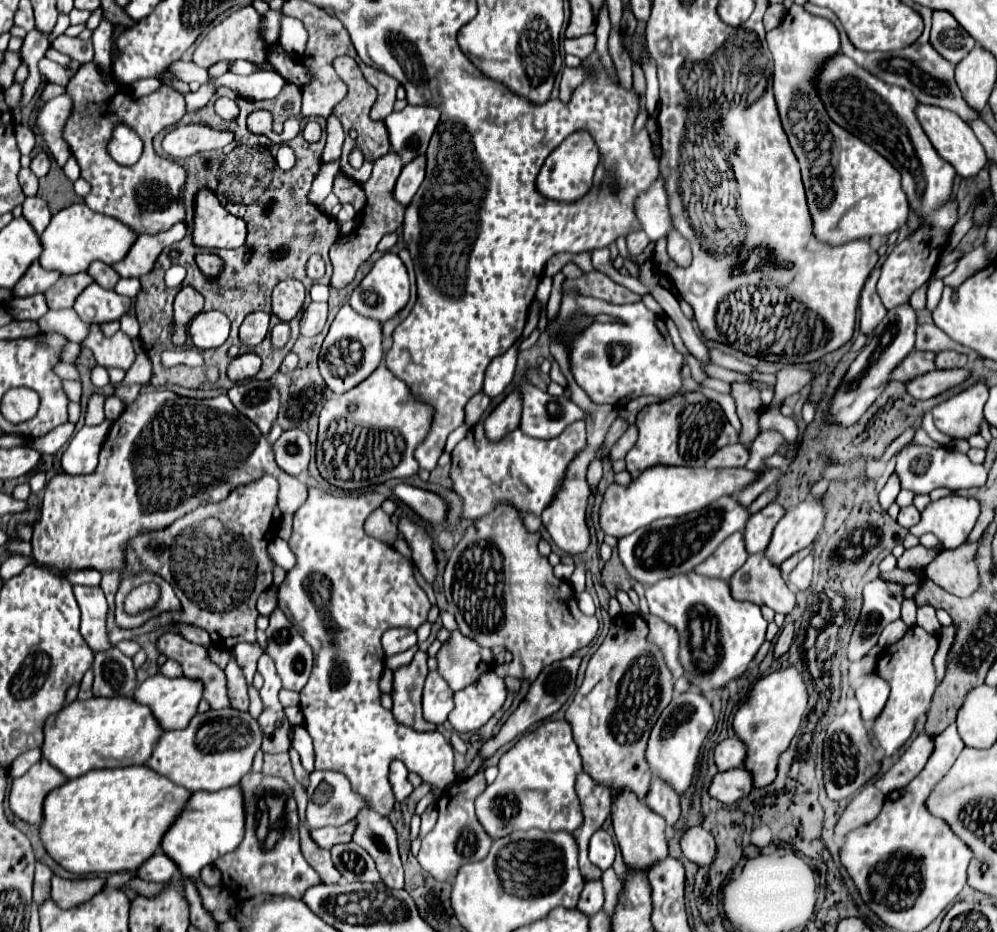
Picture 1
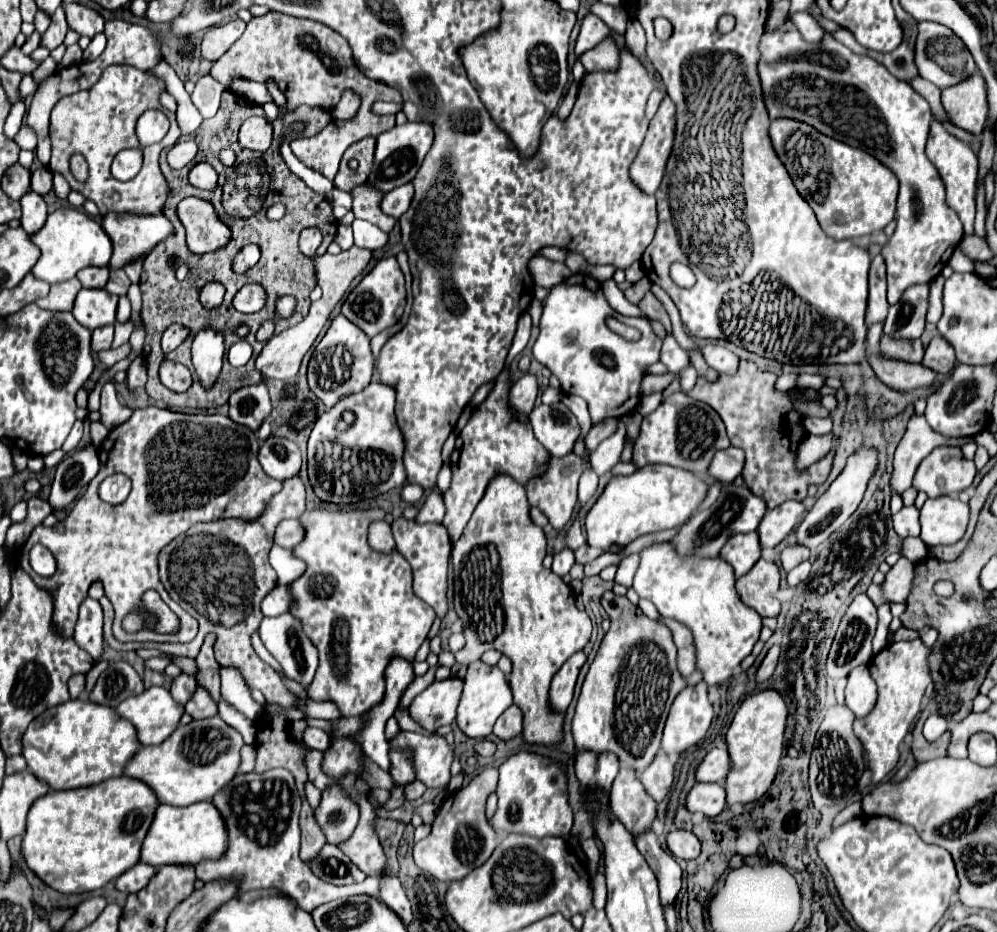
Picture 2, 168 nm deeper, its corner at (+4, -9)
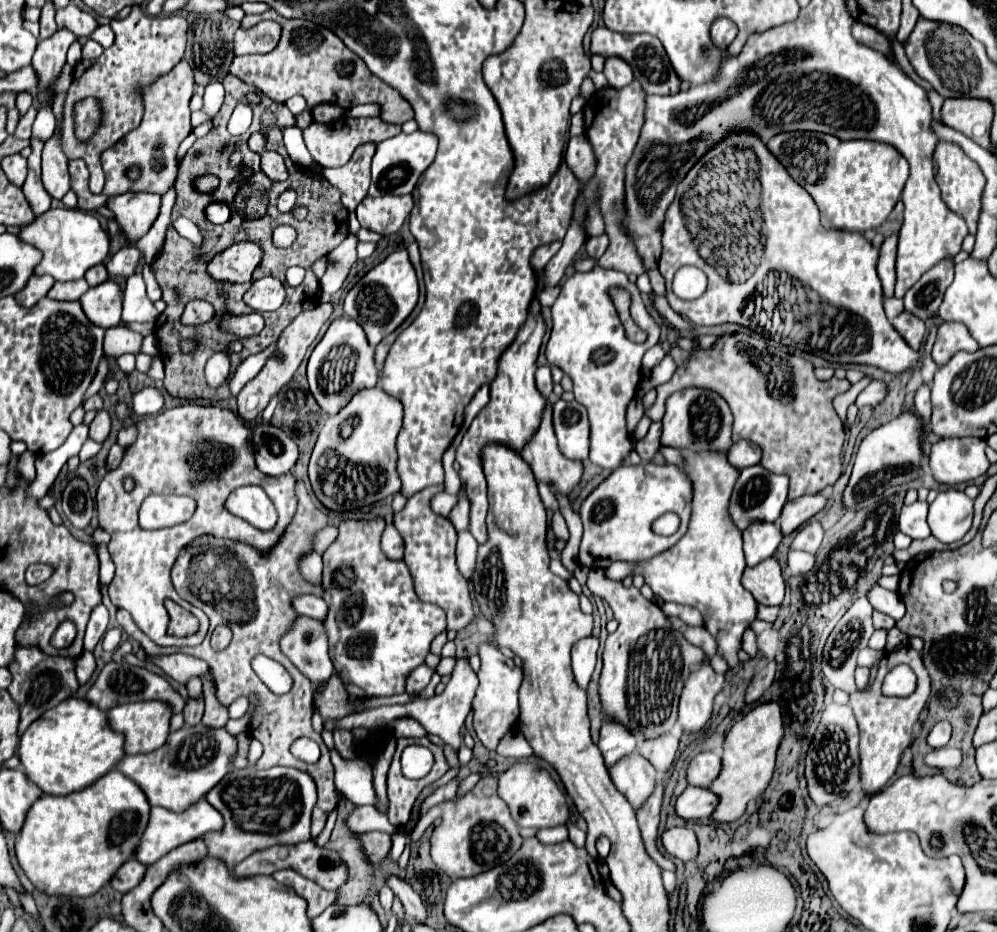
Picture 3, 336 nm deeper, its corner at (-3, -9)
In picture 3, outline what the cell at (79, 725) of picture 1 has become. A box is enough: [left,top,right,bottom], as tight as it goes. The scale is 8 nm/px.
[18,698,124,794]

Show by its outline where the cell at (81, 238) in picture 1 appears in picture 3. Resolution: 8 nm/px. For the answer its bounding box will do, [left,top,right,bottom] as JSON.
[18,208,110,282]

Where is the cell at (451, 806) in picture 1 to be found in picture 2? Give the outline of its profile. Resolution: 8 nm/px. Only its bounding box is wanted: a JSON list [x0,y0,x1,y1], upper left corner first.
[413,768,497,882]

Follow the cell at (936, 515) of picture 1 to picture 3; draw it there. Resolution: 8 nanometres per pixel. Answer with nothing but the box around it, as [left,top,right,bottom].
[928,490,972,544]

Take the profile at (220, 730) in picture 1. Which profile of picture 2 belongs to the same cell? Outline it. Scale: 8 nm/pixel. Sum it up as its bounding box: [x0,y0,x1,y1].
[125,716,243,806]

